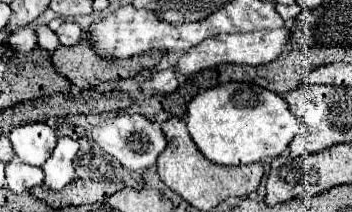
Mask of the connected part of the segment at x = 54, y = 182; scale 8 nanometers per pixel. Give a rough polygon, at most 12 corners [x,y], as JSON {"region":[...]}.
{"region":[[59,137],[45,161],[45,185],[53,191],[73,181],[79,143]]}

